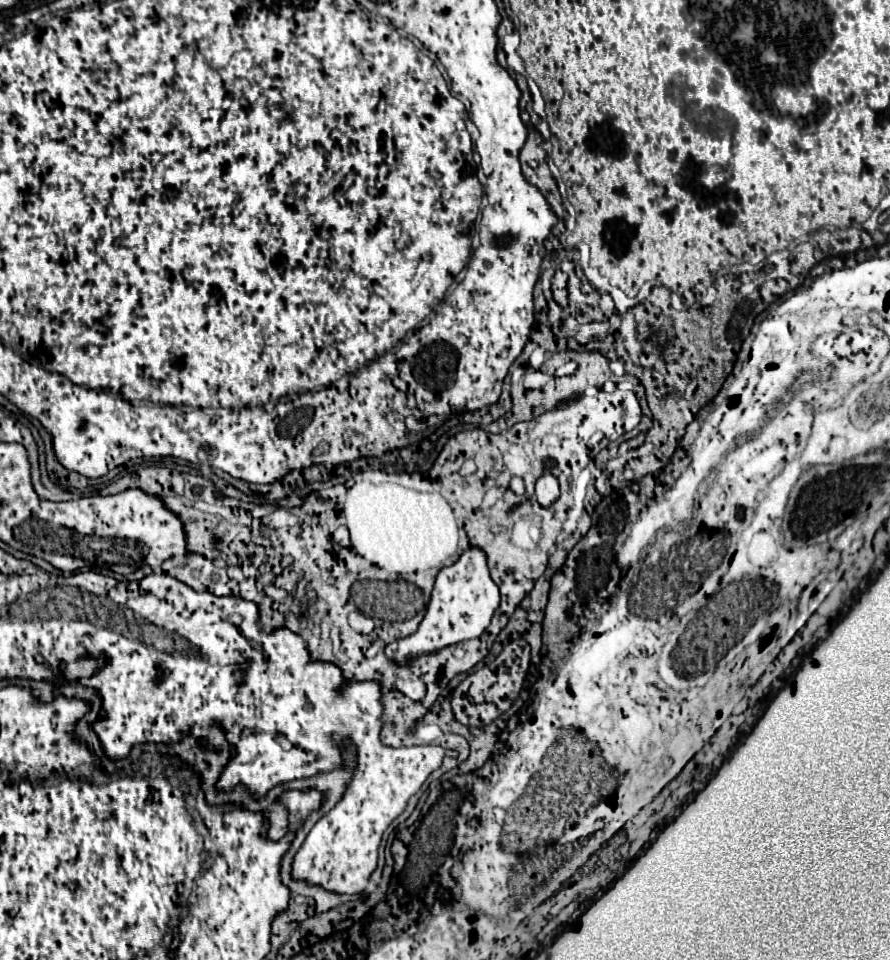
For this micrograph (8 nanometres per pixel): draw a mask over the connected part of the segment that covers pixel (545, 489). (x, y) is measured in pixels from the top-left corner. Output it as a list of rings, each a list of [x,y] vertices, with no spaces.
[[[543,474],[535,484],[535,496],[543,508],[549,508],[559,498],[559,480],[553,474]]]

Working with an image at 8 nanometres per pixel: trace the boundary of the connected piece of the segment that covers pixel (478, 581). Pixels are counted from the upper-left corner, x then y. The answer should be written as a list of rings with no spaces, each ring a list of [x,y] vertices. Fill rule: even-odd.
[[[471,548],[453,566],[447,566],[437,574],[435,588],[427,604],[427,614],[419,630],[407,638],[387,644],[385,654],[399,664],[407,664],[411,656],[419,656],[423,652],[435,652],[447,644],[457,644],[461,640],[479,638],[489,626],[497,608],[499,608],[499,588],[489,576],[487,558],[479,548]]]

